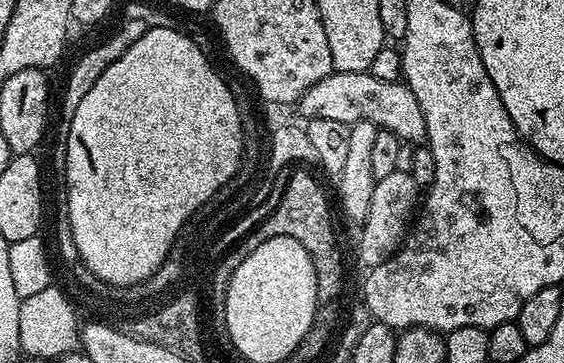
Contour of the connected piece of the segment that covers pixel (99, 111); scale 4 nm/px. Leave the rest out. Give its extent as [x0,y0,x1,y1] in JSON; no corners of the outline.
[65,25,245,288]

